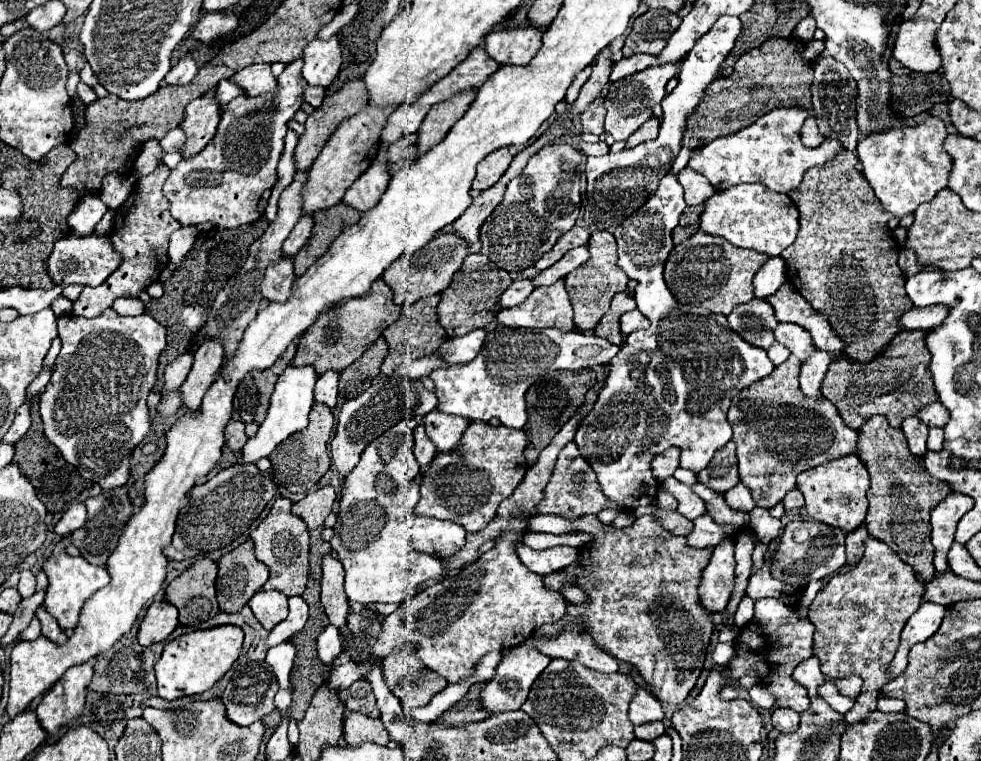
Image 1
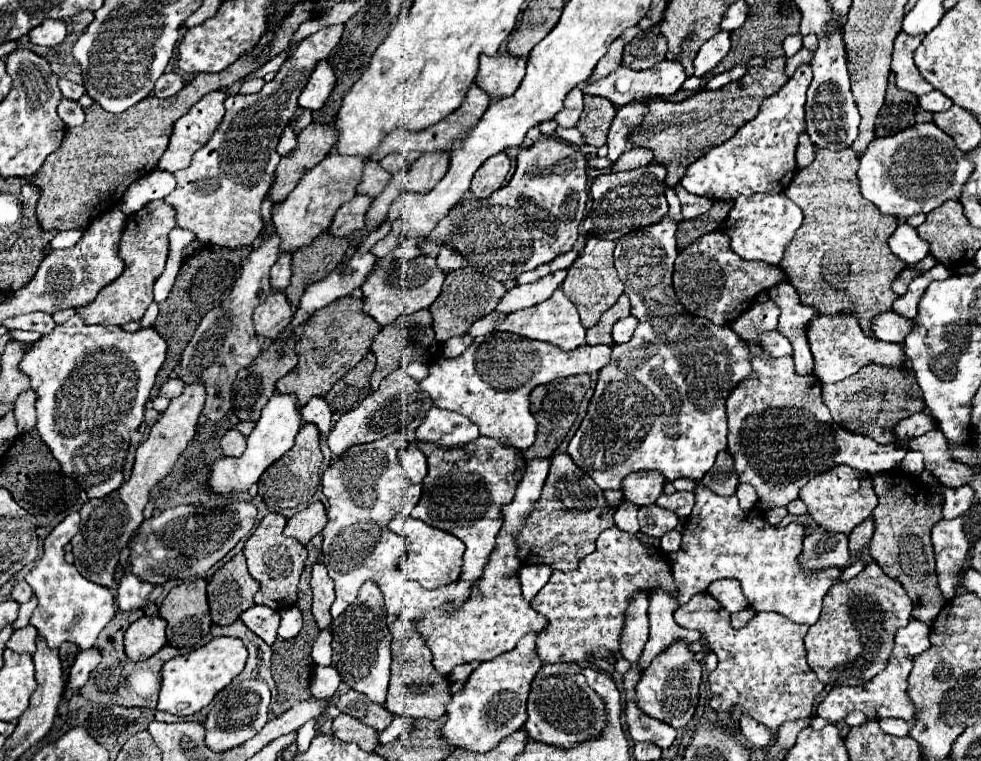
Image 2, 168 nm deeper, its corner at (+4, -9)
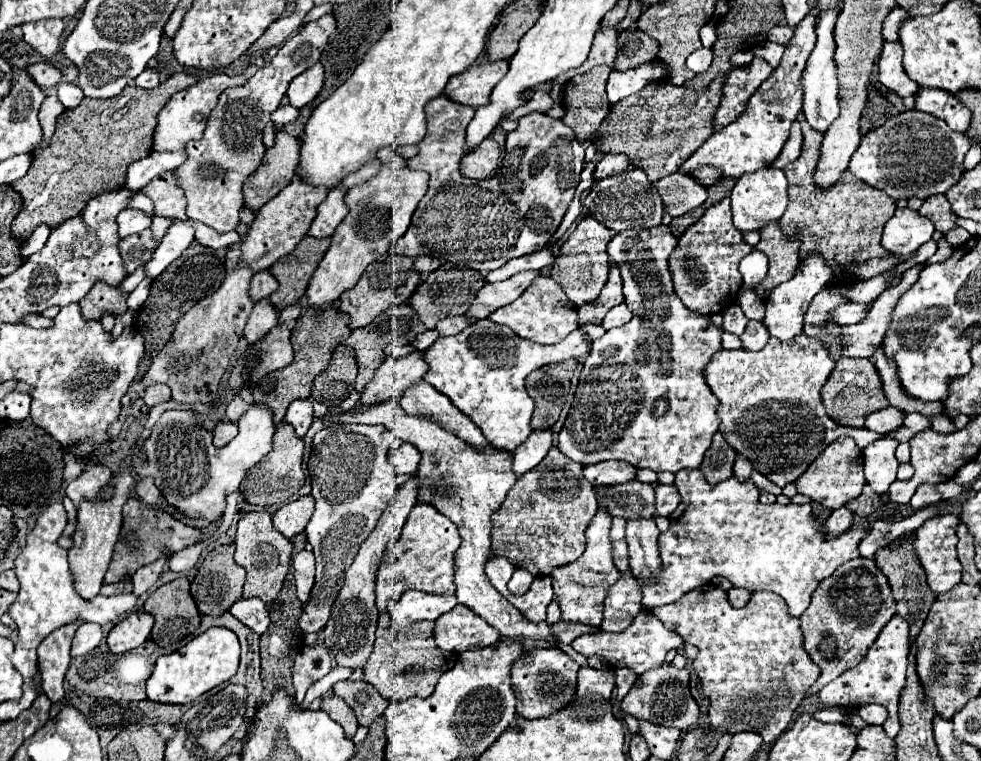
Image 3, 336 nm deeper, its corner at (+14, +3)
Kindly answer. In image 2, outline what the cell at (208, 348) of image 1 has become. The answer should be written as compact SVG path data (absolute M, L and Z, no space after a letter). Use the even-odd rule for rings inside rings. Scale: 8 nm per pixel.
M202 382L188 384L184 388L184 392L170 402L168 410L160 416L160 420L152 426L148 440L138 446L130 480L124 482L120 486L120 490L116 490L104 498L88 500L80 508L80 516L82 516L80 530L72 538L70 544L72 544L72 554L74 554L74 566L78 568L78 572L84 578L88 578L96 584L102 584L102 586L114 584L114 574L116 574L116 568L120 562L120 552L144 520L142 510L148 504L150 488L172 470L172 466L176 464L176 460L182 454L182 450L186 448L186 444L194 438L198 416L204 408L204 398L206 398L206 390L204 390Z

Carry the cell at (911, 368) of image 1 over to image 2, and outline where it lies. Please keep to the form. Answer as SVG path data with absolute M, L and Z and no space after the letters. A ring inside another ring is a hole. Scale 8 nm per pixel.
M868 364L860 372L844 378L840 382L822 384L822 400L828 406L836 424L840 424L844 430L850 430L854 434L870 436L878 444L892 444L896 440L894 426L900 420L924 410L922 390L920 390L920 386L916 386L916 378L914 378L912 370L910 368L888 368L888 366L878 366L878 364Z

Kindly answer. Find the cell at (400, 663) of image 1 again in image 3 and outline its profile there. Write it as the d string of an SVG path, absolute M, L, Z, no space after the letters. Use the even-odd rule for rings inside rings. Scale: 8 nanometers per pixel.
M416 622L406 630L398 630L394 624L390 628L378 628L374 650L362 668L362 680L372 684L386 700L400 702L412 696L426 698L434 692L438 678L446 670L438 652L426 648L438 648L434 642L434 622Z

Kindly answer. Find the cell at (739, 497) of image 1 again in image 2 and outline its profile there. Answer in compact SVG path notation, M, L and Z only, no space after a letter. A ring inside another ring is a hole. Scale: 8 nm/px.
M740 484L738 490L736 490L736 496L738 496L738 500L740 500L740 508L742 508L742 510L750 510L750 508L754 508L754 504L758 502L756 490L754 490L752 486L748 486L748 484Z

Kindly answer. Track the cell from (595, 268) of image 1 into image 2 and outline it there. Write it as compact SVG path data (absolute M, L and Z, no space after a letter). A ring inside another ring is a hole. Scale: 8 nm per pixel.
M588 236L584 250L576 258L576 262L568 268L568 276L562 282L562 292L578 308L578 314L580 314L580 320L582 320L584 328L596 326L598 320L600 320L600 316L610 306L614 306L616 300L624 292L624 284L618 280L616 268L612 264L612 252L614 252L614 242L602 240L602 238L596 238L596 236Z

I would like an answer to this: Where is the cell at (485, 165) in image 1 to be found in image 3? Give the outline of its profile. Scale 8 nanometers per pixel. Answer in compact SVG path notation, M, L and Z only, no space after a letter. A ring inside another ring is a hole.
M486 138L482 144L476 146L476 150L470 150L468 154L462 156L460 172L466 178L474 180L490 178L490 174L498 168L498 156L500 156L500 146L492 138Z

